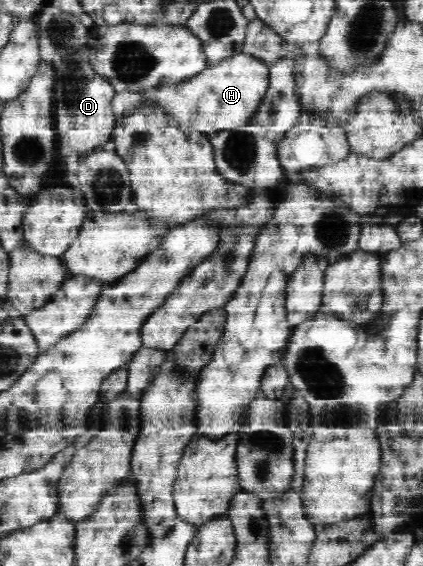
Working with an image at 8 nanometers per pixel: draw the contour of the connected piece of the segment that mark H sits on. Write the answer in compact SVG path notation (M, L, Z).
M244 52L229 56L208 66L186 80L151 86L140 91L143 104L158 107L178 129L201 131L210 135L221 130L233 130L249 123L270 84L270 68L260 59Z

